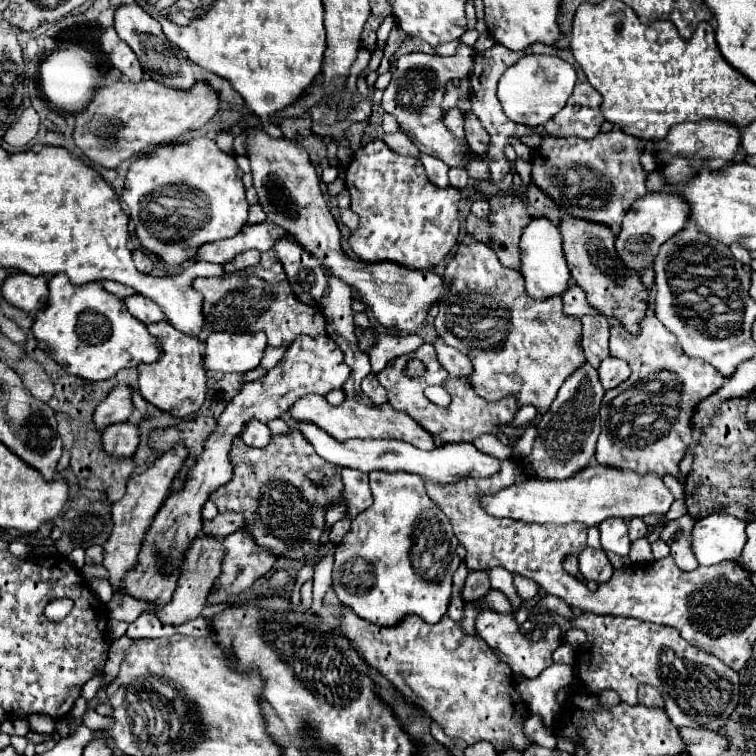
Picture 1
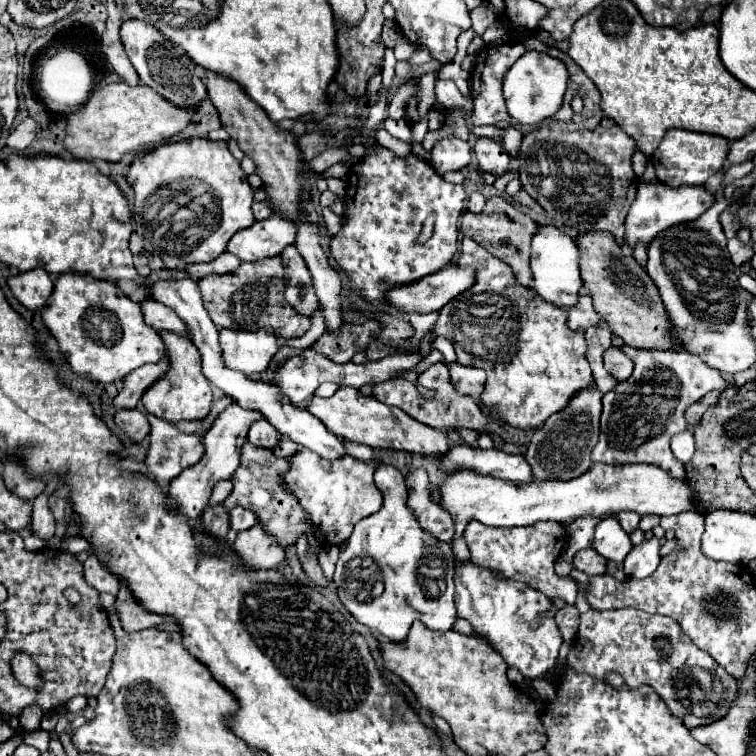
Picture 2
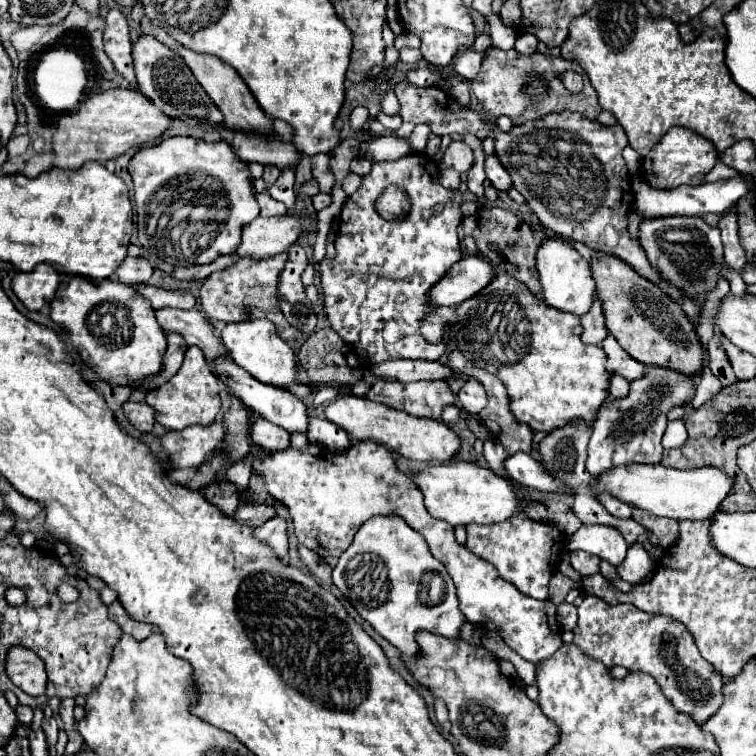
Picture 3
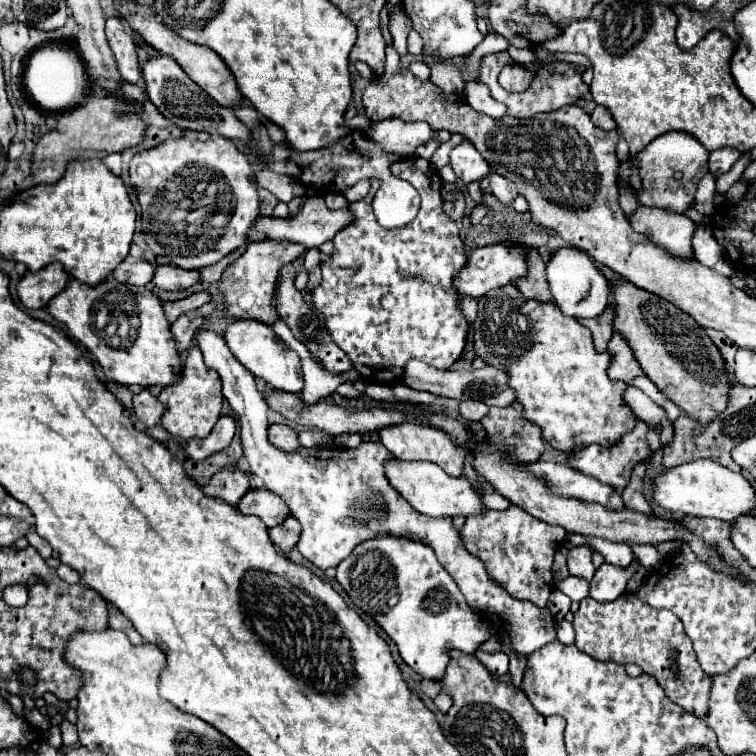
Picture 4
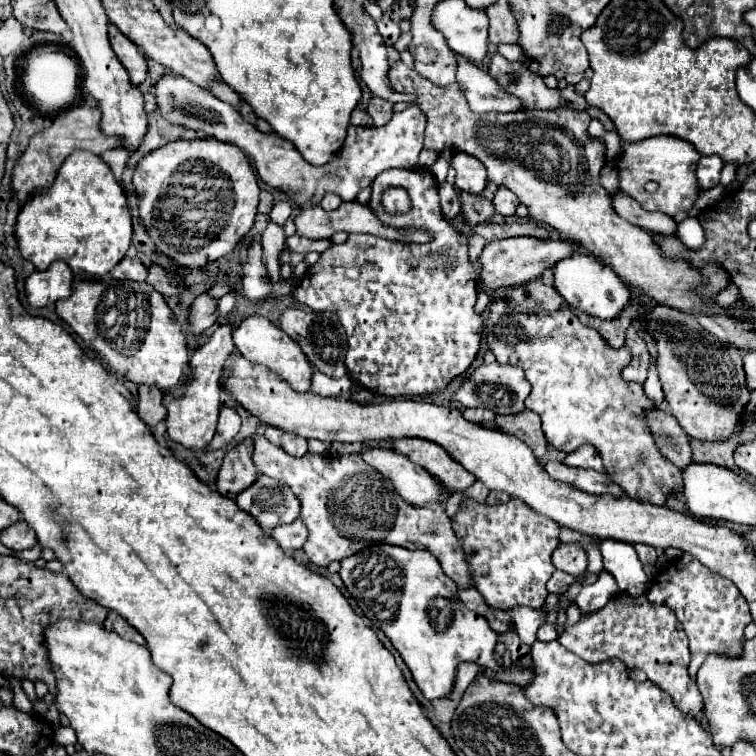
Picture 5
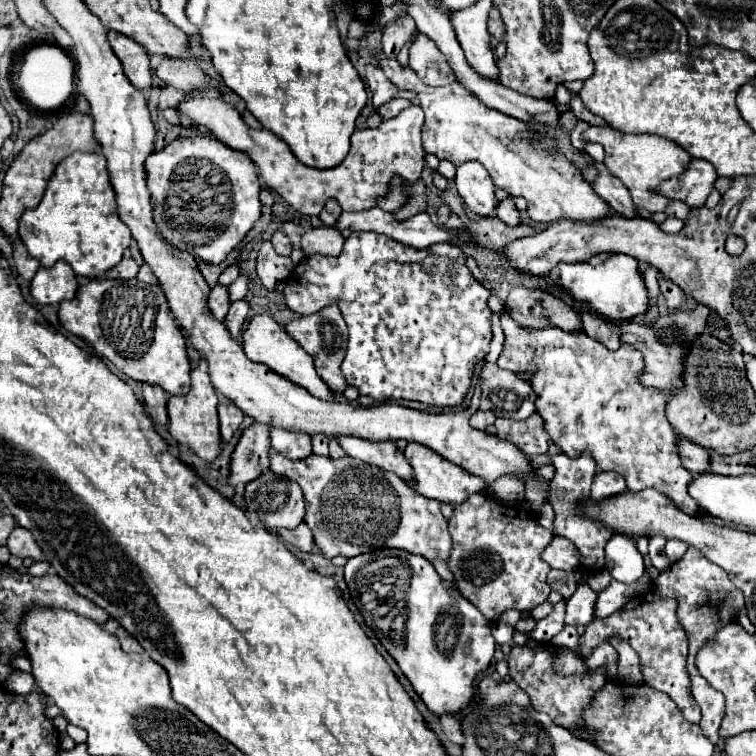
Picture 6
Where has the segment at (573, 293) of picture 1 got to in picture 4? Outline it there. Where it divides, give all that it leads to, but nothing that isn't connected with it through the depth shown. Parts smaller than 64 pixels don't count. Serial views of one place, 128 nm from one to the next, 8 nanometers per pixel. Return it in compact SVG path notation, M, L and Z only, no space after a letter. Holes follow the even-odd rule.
M610 304L610 306L606 306L606 310L600 316L578 320L586 328L590 328L592 340L594 340L594 348L598 352L604 352L606 350L606 344L608 344L608 340L612 336L612 316L614 316L614 306Z

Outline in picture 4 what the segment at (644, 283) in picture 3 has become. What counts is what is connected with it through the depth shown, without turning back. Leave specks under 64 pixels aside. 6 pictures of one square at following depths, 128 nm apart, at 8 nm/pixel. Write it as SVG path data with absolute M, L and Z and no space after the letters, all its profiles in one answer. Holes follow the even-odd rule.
M618 278L610 286L610 292L616 306L612 320L614 332L626 338L646 376L700 424L718 416L728 404L728 388L732 382L726 378L724 360L714 342L706 336L704 328L674 304L652 292L636 288L624 278Z

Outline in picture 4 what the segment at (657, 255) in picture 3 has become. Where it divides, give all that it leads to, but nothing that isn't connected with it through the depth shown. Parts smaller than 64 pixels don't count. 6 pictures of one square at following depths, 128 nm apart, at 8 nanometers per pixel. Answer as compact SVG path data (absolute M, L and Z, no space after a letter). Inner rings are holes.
M638 208L630 218L636 232L646 234L658 248L680 260L694 260L692 238L696 224L676 212L664 212L660 208Z

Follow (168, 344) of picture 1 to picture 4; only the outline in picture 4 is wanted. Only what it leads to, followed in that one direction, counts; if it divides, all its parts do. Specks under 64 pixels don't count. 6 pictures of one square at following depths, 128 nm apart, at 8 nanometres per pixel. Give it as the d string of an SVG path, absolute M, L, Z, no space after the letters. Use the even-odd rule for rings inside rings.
M196 346L190 348L188 356L186 356L186 364L182 368L182 374L178 378L176 384L170 384L166 388L162 388L162 392L156 396L162 404L164 404L164 414L162 414L162 426L172 434L172 436L180 436L184 440L190 438L204 438L210 434L212 426L216 424L216 420L220 418L222 412L222 384L216 372L210 372L204 362L202 362L202 354L198 352Z

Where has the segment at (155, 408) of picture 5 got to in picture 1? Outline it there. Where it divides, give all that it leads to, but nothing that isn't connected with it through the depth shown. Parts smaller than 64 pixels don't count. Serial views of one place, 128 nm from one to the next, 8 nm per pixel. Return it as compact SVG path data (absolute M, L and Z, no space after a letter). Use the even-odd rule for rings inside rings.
M124 422L116 426L108 426L102 432L102 448L112 458L130 458L138 448L140 436L138 426L134 422Z

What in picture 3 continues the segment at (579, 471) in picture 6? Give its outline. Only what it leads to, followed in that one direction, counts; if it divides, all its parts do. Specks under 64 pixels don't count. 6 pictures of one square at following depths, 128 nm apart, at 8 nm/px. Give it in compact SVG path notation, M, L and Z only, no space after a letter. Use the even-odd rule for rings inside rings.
M646 364L646 374L634 382L630 382L630 392L626 398L608 398L594 424L592 438L588 444L588 460L586 468L596 478L600 472L632 462L658 464L662 460L662 436L668 424L668 412L676 406L684 406L692 402L696 394L698 374L684 374L674 368L664 368L656 364Z

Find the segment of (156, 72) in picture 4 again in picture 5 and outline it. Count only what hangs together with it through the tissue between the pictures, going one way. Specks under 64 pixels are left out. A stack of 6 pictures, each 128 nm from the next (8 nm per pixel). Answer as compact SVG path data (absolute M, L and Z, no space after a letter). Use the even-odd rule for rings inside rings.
M162 74L154 86L154 92L156 92L158 110L170 124L186 126L196 132L206 132L206 136L240 146L246 154L252 156L258 176L266 184L286 192L298 206L310 202L318 204L328 192L338 194L344 202L352 202L356 200L358 190L370 186L380 172L388 168L408 168L408 170L416 168L418 154L422 152L424 146L422 140L424 140L426 116L418 106L410 106L408 110L394 112L392 120L380 128L348 126L348 136L342 148L330 158L330 162L322 166L314 166L304 160L304 156L296 150L296 146L290 140L284 140L278 134L262 134L260 130L256 130L256 126L248 124L238 114L236 108L218 100L208 90L202 90L200 86L192 84L182 76Z

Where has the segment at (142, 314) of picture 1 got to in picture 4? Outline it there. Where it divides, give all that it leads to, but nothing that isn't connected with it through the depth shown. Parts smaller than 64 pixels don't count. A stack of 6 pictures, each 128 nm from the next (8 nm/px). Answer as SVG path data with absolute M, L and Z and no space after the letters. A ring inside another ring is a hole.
M202 328L196 332L196 346L204 356L204 364L220 374L222 394L226 396L236 420L240 422L242 450L250 472L272 494L280 496L288 504L290 514L300 522L302 534L298 540L298 550L306 560L326 570L336 568L344 558L350 556L356 544L368 538L396 534L418 540L436 552L438 562L454 578L468 606L474 612L484 614L496 632L502 632L512 640L512 650L522 656L530 656L532 652L556 640L556 620L548 608L540 608L532 602L522 602L508 596L508 592L490 578L484 562L464 548L460 534L452 528L452 520L432 520L430 516L416 512L408 500L396 492L384 472L384 462L392 460L394 456L382 442L362 442L354 450L300 448L293 454L272 446L266 438L268 404L258 392L256 378L232 356L220 334Z

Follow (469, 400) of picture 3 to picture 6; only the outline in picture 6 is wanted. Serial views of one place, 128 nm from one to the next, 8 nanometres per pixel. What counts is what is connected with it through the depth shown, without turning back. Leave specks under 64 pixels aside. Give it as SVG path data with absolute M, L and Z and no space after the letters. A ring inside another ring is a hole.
M478 410L478 412L470 418L470 424L472 424L474 428L486 428L486 426L494 424L494 420L496 420L494 412L482 412L482 410Z

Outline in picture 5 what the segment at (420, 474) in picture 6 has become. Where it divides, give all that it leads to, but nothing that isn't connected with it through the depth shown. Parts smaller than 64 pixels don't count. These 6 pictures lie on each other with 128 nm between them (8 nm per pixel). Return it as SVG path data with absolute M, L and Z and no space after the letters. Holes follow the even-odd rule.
M398 438L392 440L392 448L398 454L406 454L412 462L432 472L450 492L468 488L476 478L440 446L422 438Z

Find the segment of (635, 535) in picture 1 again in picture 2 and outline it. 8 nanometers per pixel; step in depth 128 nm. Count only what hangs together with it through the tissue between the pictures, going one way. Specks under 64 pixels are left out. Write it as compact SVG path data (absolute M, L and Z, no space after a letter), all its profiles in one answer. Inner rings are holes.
M620 512L620 516L618 516L618 520L620 520L620 524L622 524L622 528L628 532L628 534L632 534L636 528L638 528L638 522L640 522L640 516L636 516L634 512Z

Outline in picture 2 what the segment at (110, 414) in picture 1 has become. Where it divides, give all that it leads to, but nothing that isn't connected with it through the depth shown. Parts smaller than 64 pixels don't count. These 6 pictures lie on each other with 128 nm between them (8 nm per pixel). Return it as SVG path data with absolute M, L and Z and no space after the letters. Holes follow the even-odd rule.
M162 358L160 362L156 364L148 364L148 366L142 366L142 368L136 368L132 370L124 380L122 380L122 386L112 402L112 408L114 410L132 410L138 406L144 390L156 382L160 376L164 376L164 372L168 370L168 360Z

